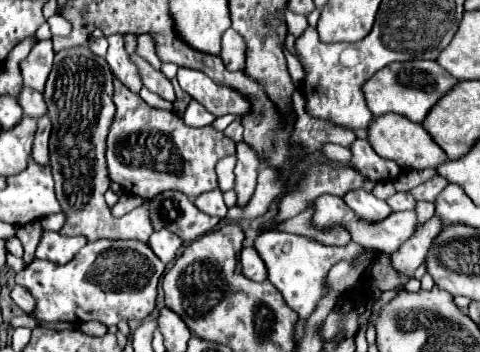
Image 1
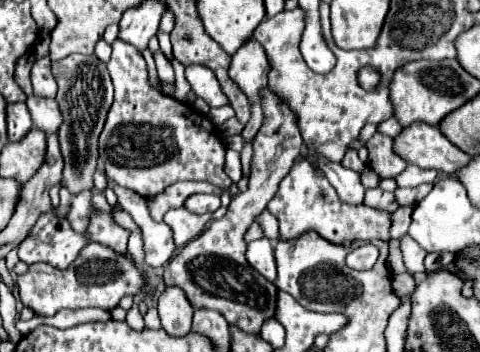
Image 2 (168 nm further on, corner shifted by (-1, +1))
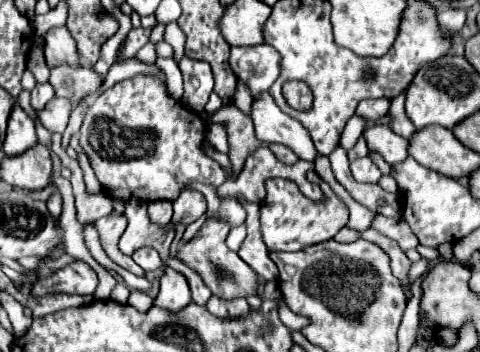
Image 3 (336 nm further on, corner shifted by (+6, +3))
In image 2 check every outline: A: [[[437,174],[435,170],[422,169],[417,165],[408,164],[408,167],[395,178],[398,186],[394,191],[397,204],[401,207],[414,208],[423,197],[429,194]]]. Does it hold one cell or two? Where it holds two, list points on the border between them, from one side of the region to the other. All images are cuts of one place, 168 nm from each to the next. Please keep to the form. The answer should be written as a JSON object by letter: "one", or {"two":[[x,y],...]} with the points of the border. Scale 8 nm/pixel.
{"A":{"two":[[432,184],[422,183],[411,187],[398,187]]}}

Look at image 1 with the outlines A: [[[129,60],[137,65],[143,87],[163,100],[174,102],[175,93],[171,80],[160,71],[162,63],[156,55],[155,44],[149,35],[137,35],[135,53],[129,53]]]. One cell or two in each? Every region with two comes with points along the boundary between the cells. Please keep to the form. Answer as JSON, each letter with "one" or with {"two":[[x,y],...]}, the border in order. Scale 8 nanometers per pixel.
{"A":{"two":[[134,53],[140,55],[154,68],[159,70]]}}

